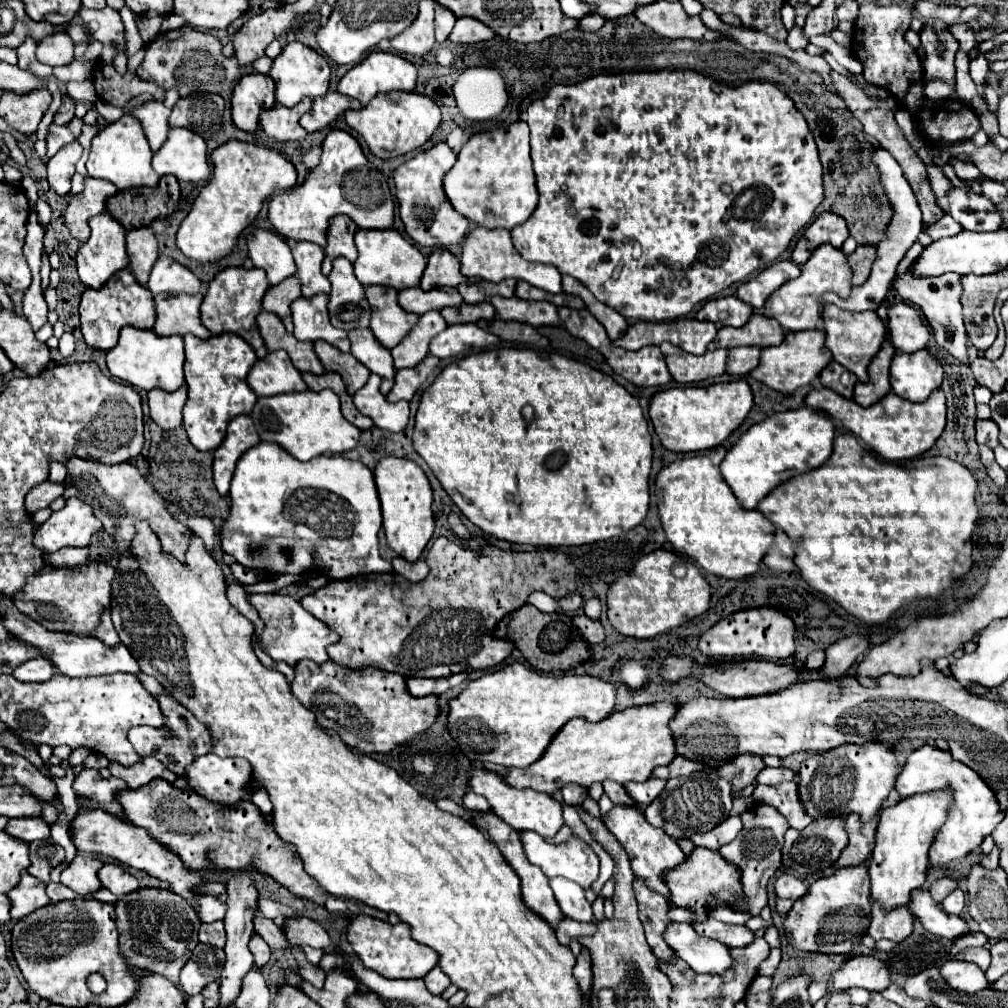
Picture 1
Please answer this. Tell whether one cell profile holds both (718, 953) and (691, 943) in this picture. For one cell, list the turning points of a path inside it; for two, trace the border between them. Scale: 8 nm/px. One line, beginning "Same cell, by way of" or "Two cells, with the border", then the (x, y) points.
Same cell, by way of (705, 948)

